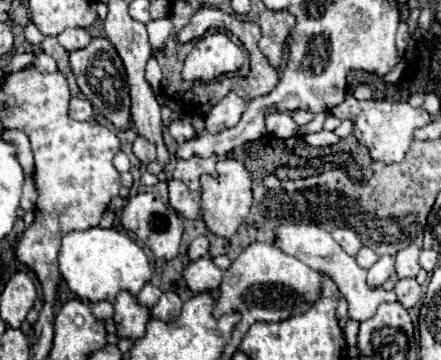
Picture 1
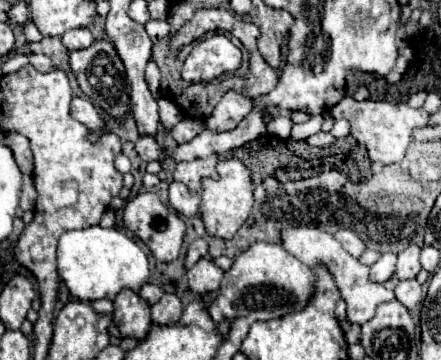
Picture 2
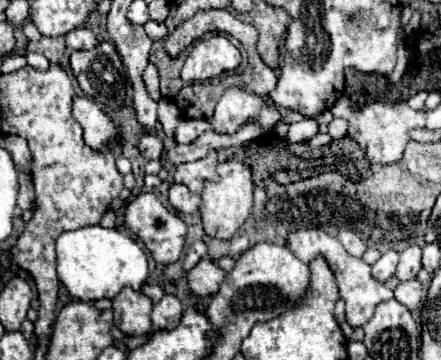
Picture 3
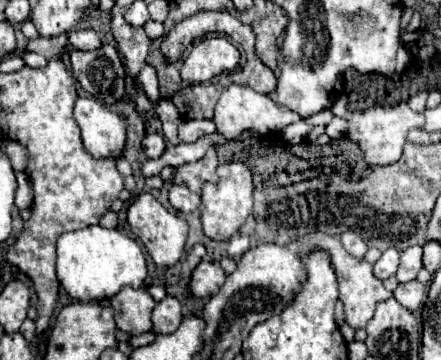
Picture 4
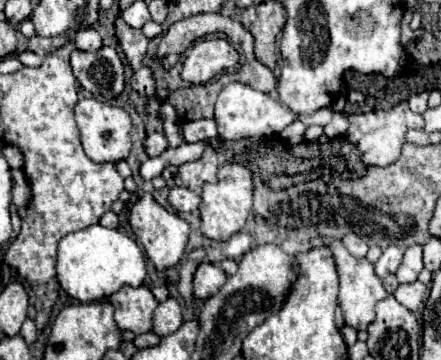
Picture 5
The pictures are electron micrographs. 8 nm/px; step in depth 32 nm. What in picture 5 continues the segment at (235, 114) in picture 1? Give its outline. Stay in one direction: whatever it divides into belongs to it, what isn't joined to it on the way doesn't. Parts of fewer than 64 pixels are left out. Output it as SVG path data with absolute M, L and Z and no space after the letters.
M232 82L218 96L214 120L218 124L218 134L222 140L244 140L244 138L264 140L268 136L280 134L288 124L298 120L298 116L290 108L284 108L284 104L274 100L274 96L256 92L238 82Z

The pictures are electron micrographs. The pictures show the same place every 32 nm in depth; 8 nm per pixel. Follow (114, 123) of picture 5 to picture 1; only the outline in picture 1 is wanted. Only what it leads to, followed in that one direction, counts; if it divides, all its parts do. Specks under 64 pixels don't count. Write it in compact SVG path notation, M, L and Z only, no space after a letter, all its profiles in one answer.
M72 98L70 100L70 118L74 120L94 120L94 108L88 100Z

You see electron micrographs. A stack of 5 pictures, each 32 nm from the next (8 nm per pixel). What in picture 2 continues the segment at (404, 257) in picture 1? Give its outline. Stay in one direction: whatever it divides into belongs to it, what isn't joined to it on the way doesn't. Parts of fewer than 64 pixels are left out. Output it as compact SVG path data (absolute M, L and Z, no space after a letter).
M410 244L406 250L398 252L398 262L396 262L396 276L400 280L416 278L420 272L420 248L416 244Z

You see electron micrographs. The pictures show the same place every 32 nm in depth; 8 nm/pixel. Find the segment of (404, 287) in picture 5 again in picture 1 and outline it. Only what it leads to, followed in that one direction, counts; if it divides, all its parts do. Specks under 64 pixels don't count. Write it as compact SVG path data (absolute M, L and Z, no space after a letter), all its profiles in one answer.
M404 278L404 280L398 280L396 286L394 286L394 292L398 296L398 302L404 306L404 308L412 308L416 302L420 302L422 298L422 288L420 284L414 280L414 278Z

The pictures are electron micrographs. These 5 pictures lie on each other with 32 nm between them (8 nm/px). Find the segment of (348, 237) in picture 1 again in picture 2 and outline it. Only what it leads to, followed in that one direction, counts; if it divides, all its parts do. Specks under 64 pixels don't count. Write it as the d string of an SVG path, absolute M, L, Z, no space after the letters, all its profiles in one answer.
M338 230L336 234L334 234L334 238L344 246L344 250L348 252L348 254L352 254L352 256L360 256L360 252L364 250L364 242L352 232L352 230Z

